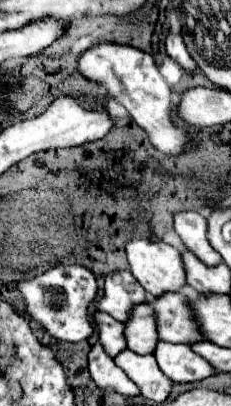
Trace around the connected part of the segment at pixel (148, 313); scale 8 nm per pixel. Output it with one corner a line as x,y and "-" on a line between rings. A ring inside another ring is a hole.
150,305
134,307
134,315
126,323
126,343
128,349
138,355
152,355
158,343
158,329
156,329
156,313

